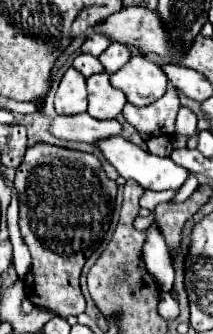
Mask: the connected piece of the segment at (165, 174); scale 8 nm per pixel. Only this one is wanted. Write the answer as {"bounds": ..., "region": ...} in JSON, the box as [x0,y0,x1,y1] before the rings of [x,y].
{"bounds":[98,136,188,190],"region":[[[122,136],[116,138],[106,138],[104,142],[98,142],[98,148],[104,152],[106,160],[118,170],[118,174],[126,180],[134,180],[138,182],[142,188],[146,190],[178,190],[184,180],[188,178],[188,170],[184,170],[182,166],[174,164],[168,156],[154,156],[138,146],[134,146],[132,142],[128,142]]]}

